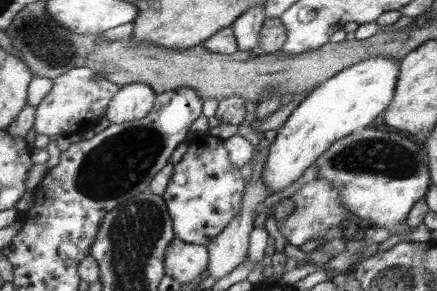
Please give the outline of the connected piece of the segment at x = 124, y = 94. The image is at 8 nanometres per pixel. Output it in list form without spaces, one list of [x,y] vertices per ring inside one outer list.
[[[133,83],[120,88],[110,101],[105,116],[111,124],[142,120],[153,110],[157,93],[148,84]]]

